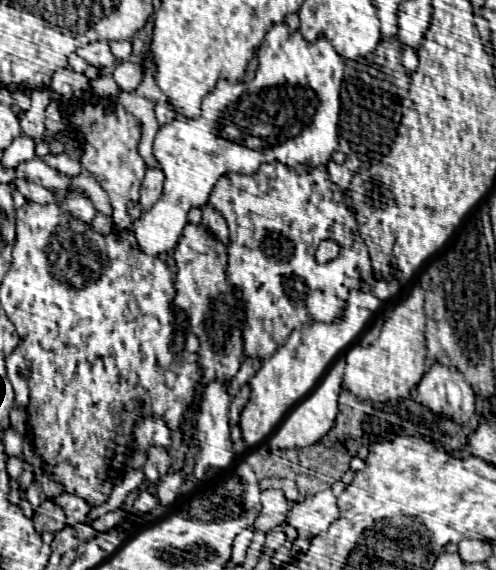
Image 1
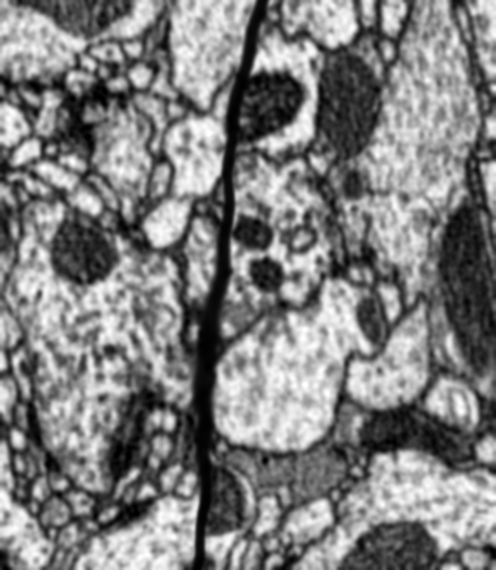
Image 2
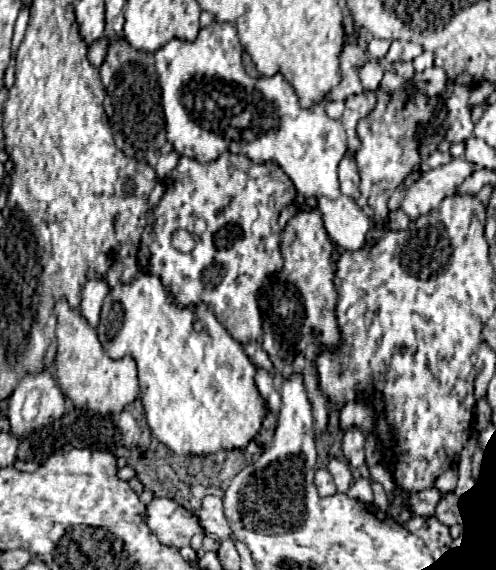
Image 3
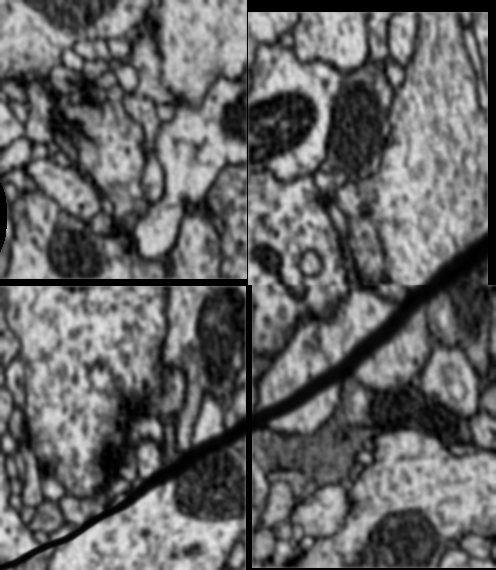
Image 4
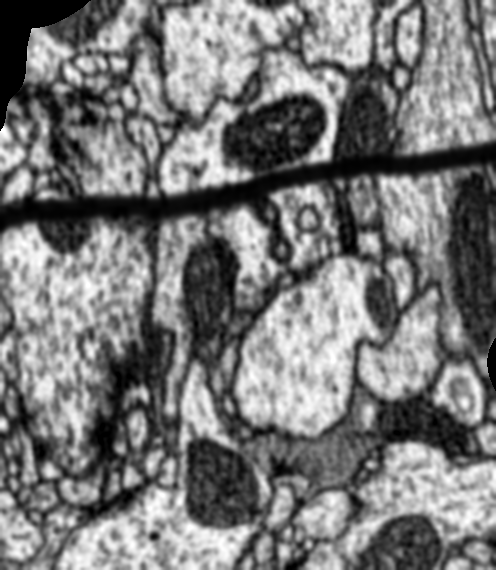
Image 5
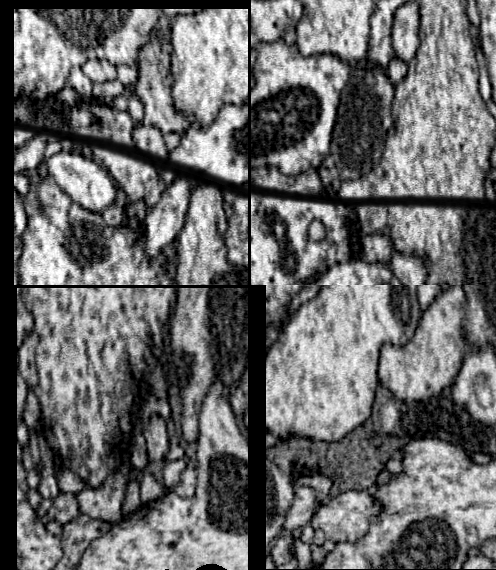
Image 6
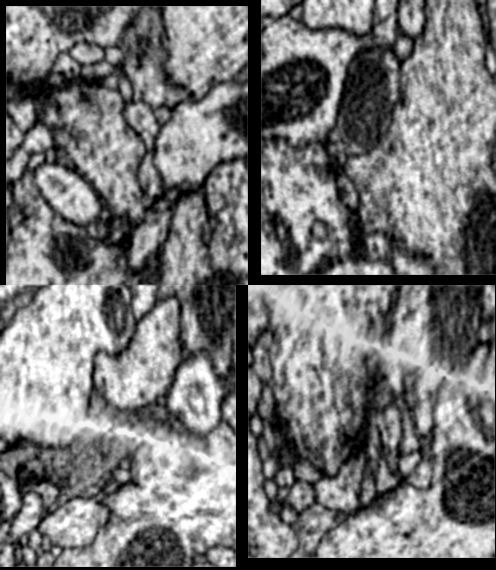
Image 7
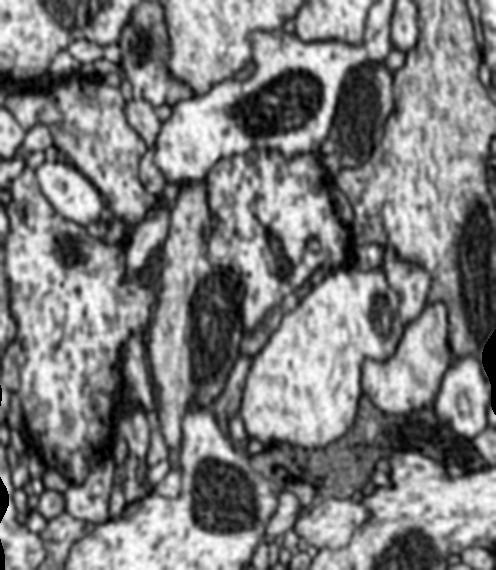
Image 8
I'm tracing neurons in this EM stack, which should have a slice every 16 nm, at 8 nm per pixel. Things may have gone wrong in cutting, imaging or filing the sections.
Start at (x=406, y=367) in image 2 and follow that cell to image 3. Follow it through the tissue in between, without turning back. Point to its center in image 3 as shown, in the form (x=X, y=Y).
(x=92, y=381)

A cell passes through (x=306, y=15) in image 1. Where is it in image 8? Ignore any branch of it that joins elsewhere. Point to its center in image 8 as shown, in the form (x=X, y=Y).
(x=336, y=5)

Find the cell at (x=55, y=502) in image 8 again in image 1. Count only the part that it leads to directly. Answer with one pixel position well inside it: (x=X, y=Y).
(x=50, y=518)

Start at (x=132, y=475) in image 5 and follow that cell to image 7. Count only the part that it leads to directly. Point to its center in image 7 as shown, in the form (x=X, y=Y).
(x=385, y=482)

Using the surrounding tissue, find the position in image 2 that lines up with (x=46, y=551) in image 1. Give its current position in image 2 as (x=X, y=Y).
(x=52, y=546)

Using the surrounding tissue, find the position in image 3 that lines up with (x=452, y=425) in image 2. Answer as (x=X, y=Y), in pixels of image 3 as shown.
(x=37, y=426)

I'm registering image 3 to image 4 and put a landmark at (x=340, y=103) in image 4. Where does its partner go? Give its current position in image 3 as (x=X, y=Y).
(x=153, y=83)

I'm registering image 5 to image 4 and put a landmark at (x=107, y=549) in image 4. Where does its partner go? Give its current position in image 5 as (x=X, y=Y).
(x=113, y=547)

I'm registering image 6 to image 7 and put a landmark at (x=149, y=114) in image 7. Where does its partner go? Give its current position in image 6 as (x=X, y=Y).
(x=159, y=140)

